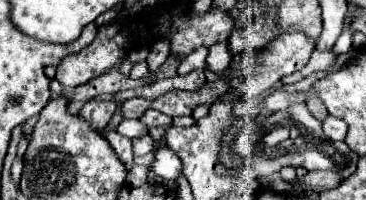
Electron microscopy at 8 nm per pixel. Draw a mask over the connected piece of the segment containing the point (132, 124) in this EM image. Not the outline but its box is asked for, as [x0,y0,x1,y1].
[117,119,148,139]

